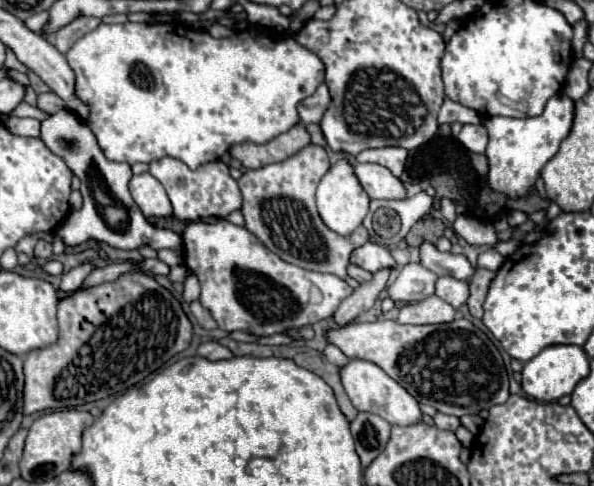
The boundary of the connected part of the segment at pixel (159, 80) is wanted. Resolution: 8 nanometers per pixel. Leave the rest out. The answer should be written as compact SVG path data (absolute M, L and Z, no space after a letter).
M101 23L97 29L89 31L85 37L81 37L67 53L67 63L75 73L75 97L89 107L89 117L87 123L97 137L99 149L105 153L109 161L125 161L129 165L133 163L151 163L155 159L173 157L183 161L189 169L197 169L203 163L219 159L225 151L229 151L231 145L243 143L243 141L253 141L253 143L265 143L285 131L289 131L297 121L297 103L301 103L309 93L317 89L317 85L323 83L323 65L315 53L309 53L305 47L297 45L297 41L291 35L281 35L273 37L271 31L265 29L265 35L259 31L263 29L251 29L251 31L239 31L229 39L215 39L207 31L197 31L191 29L189 25L183 23L121 23L121 25L105 25Z

